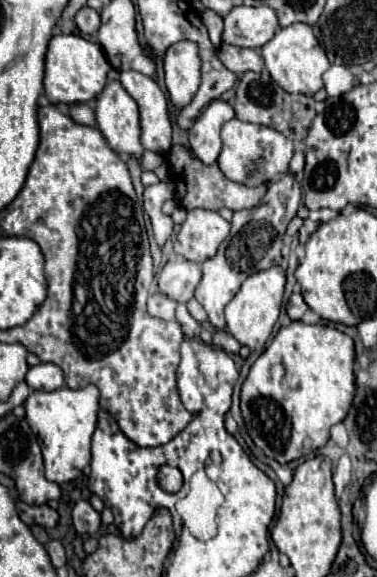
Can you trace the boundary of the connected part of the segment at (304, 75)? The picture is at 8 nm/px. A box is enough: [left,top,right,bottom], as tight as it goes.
[261,24,331,96]

